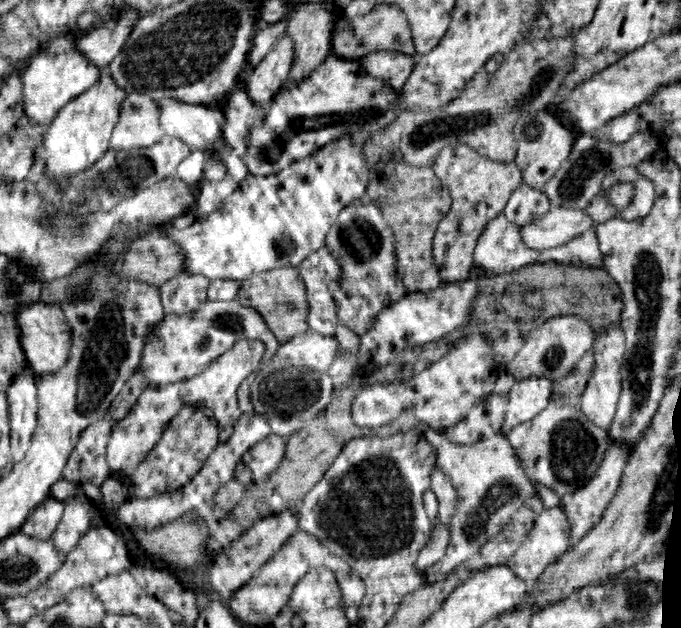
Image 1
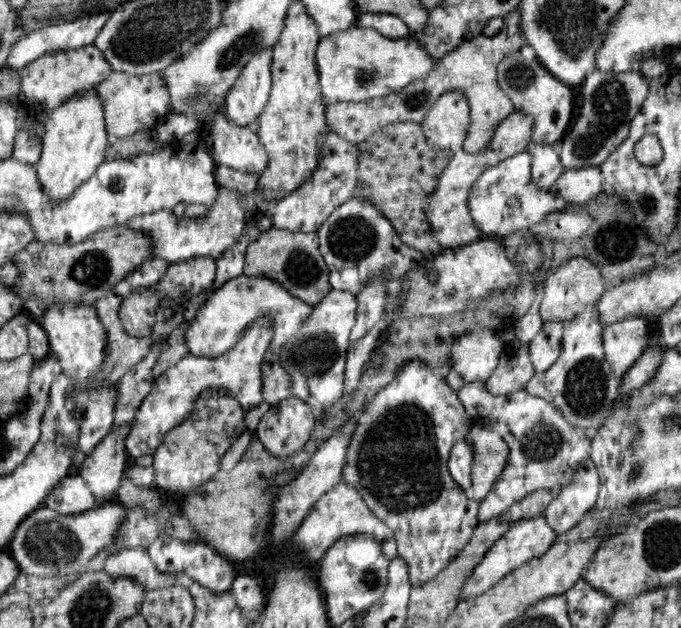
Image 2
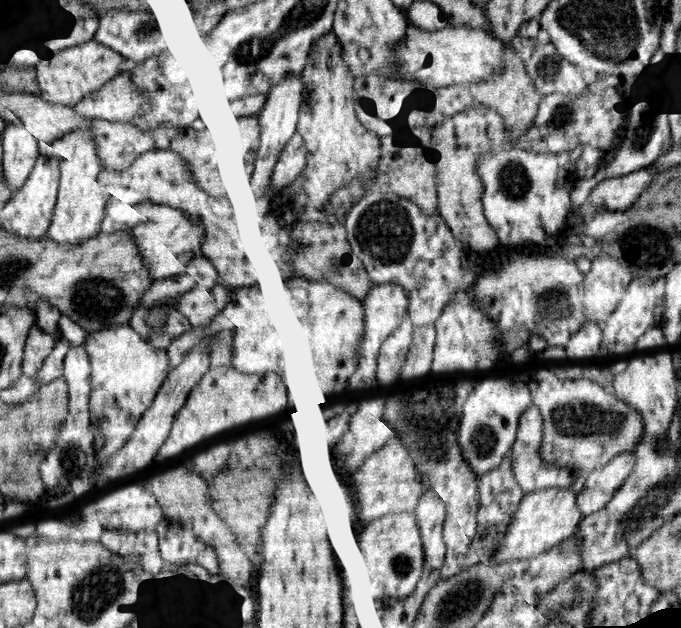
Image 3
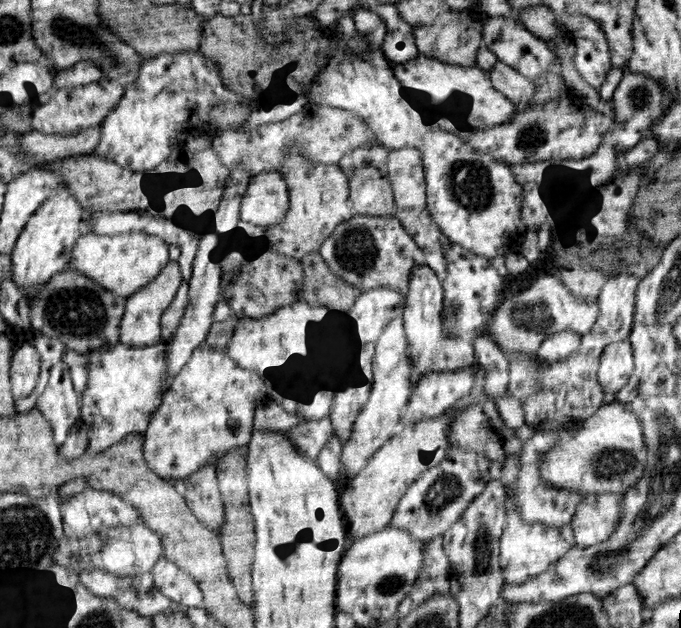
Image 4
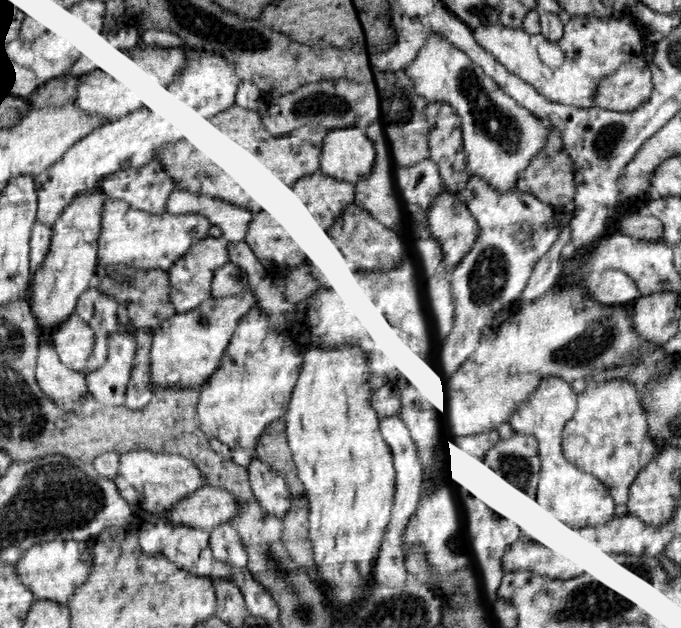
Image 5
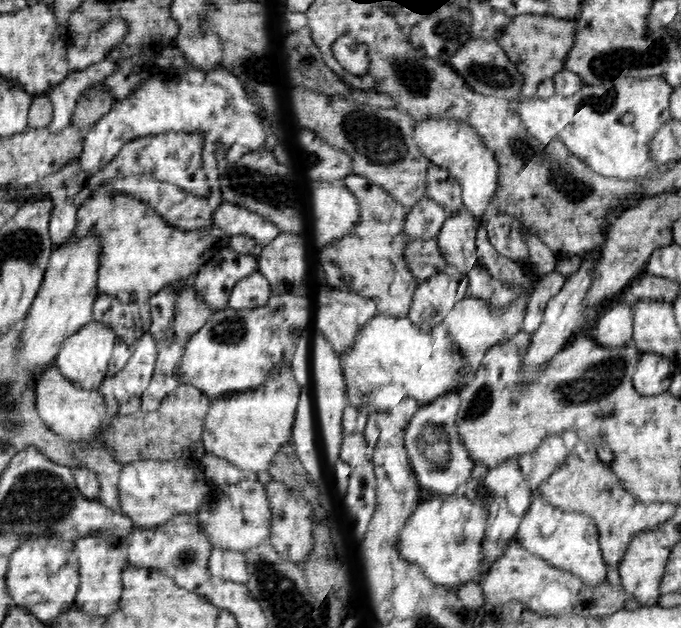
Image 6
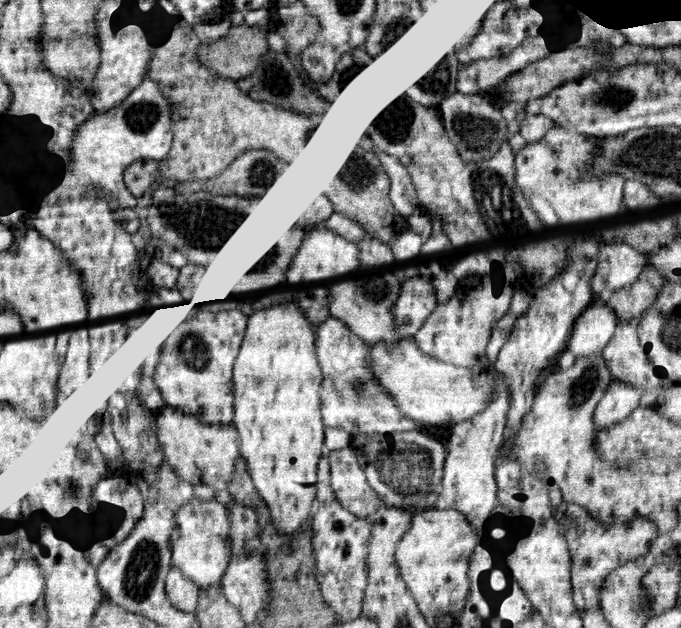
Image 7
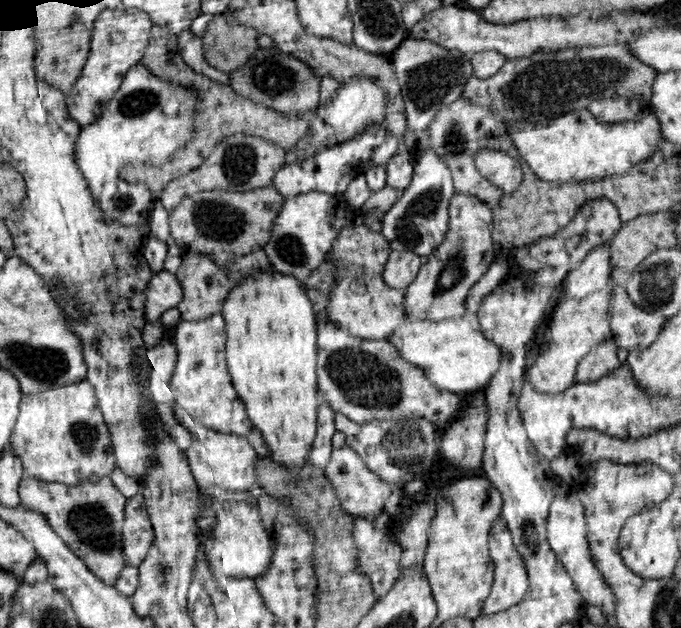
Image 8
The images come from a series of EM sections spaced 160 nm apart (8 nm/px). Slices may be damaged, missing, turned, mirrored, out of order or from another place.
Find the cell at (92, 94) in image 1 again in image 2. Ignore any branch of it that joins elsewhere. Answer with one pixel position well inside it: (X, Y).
(74, 141)

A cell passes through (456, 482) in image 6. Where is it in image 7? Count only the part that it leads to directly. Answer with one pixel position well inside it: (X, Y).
(405, 466)

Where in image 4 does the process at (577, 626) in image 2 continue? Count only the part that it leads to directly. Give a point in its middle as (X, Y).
(623, 606)

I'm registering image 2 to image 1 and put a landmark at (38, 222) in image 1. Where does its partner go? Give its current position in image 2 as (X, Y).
(47, 201)

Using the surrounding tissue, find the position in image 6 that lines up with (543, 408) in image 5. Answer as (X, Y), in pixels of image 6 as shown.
(539, 448)

